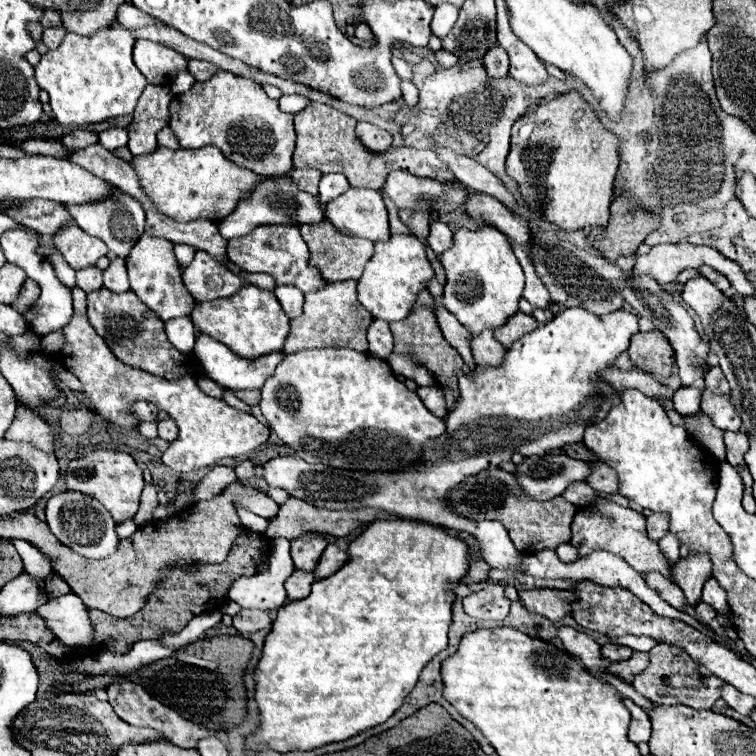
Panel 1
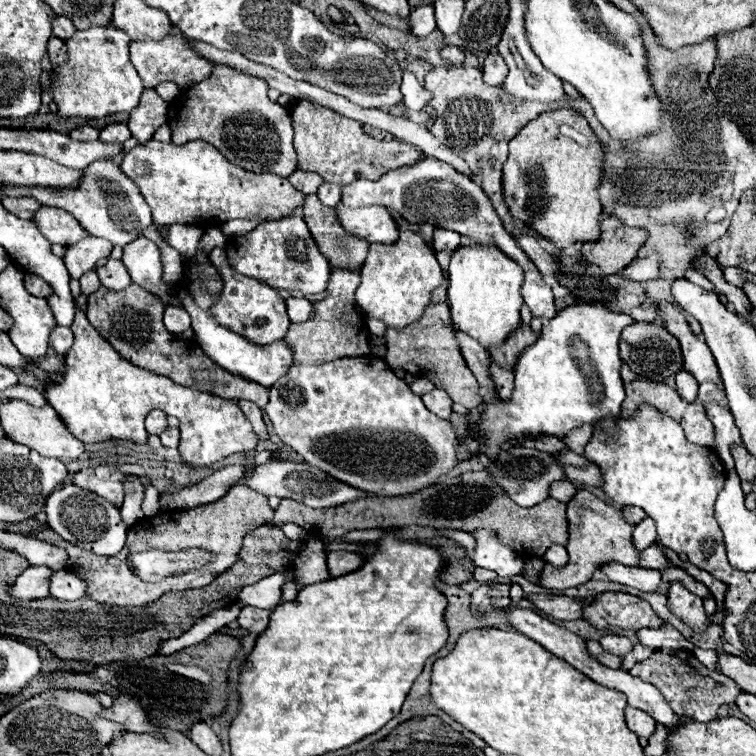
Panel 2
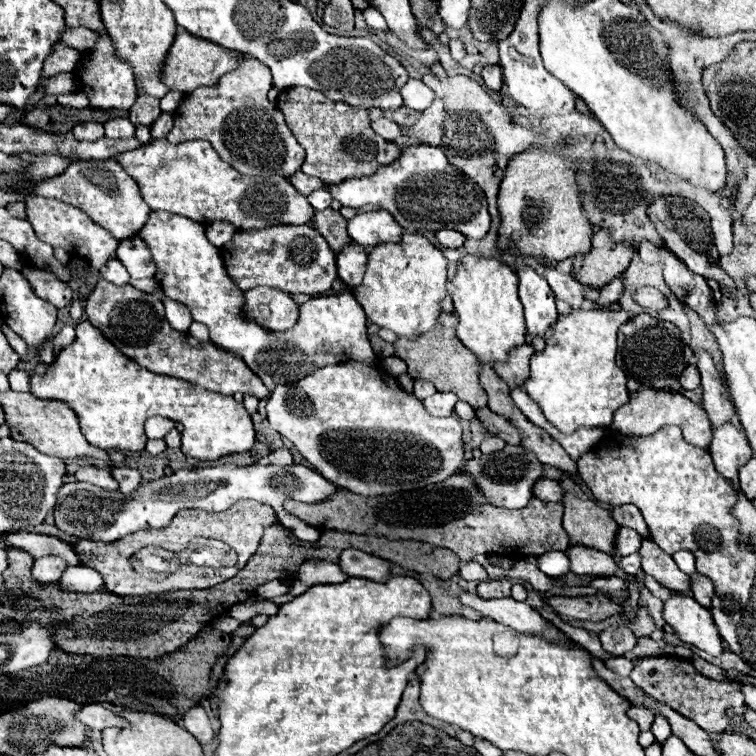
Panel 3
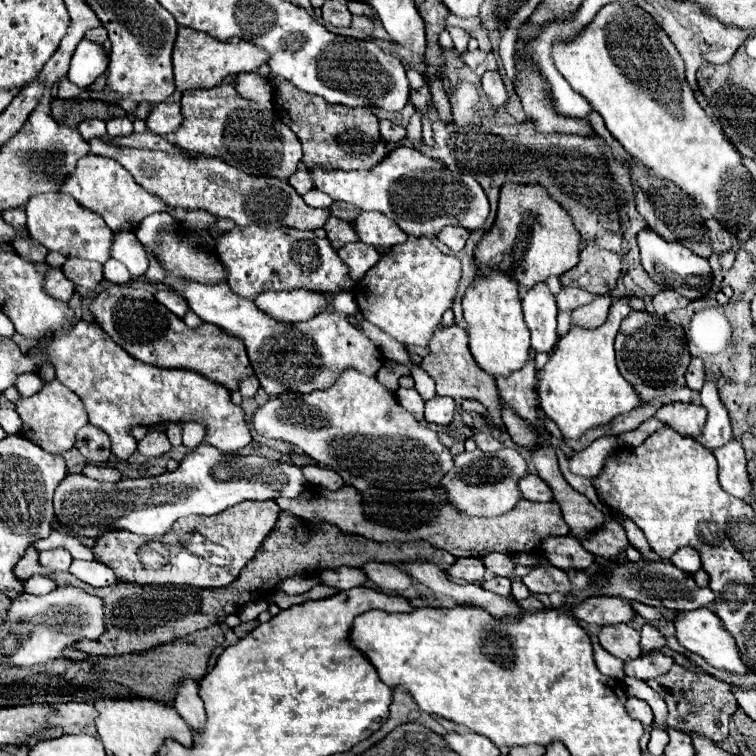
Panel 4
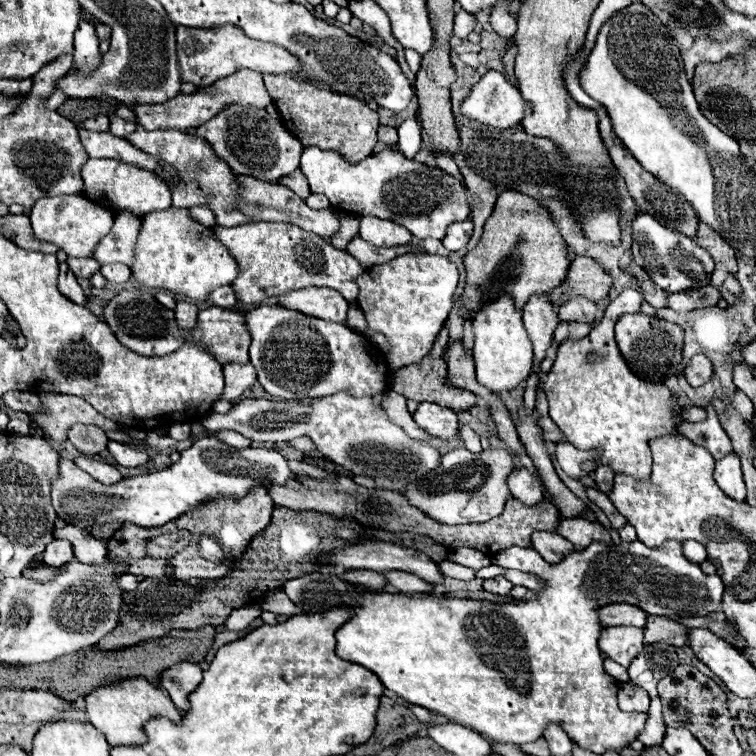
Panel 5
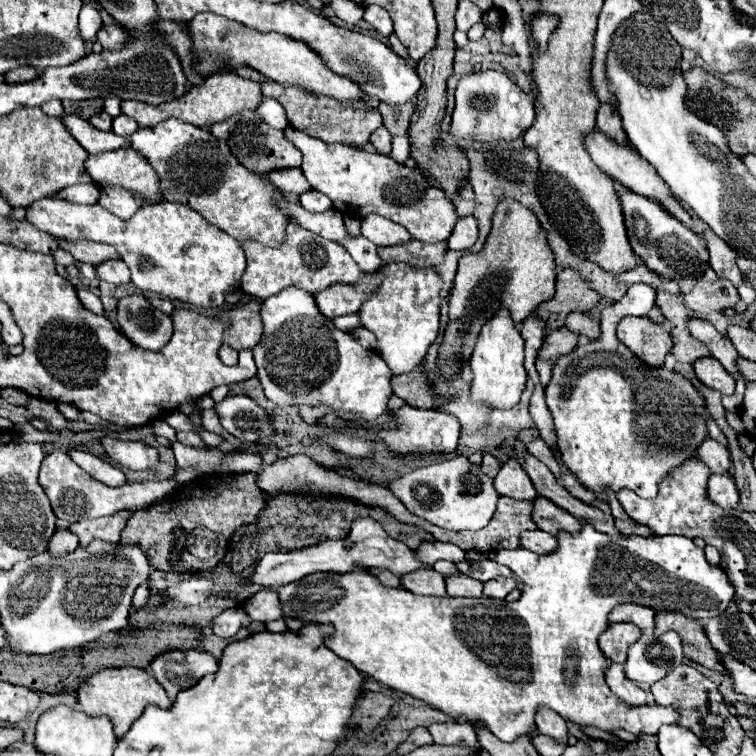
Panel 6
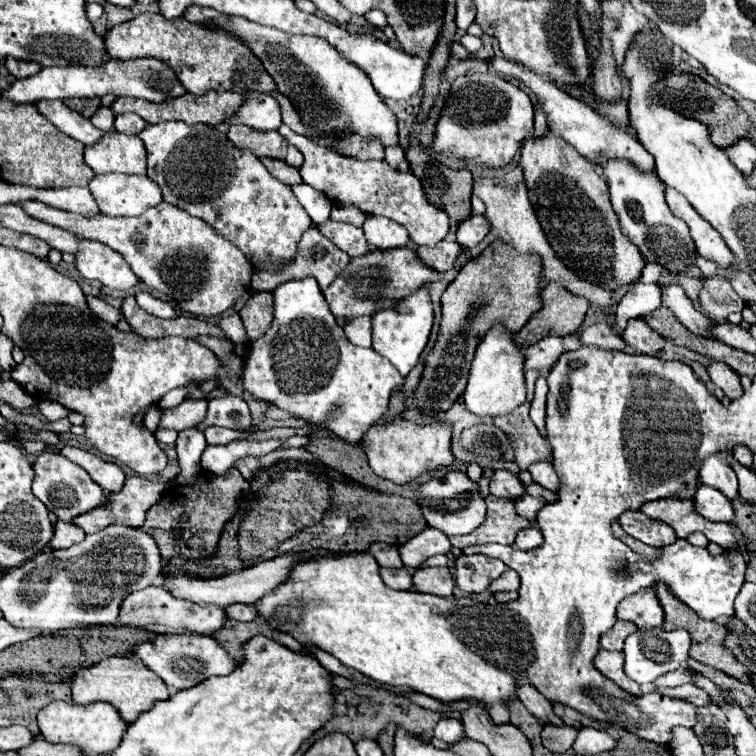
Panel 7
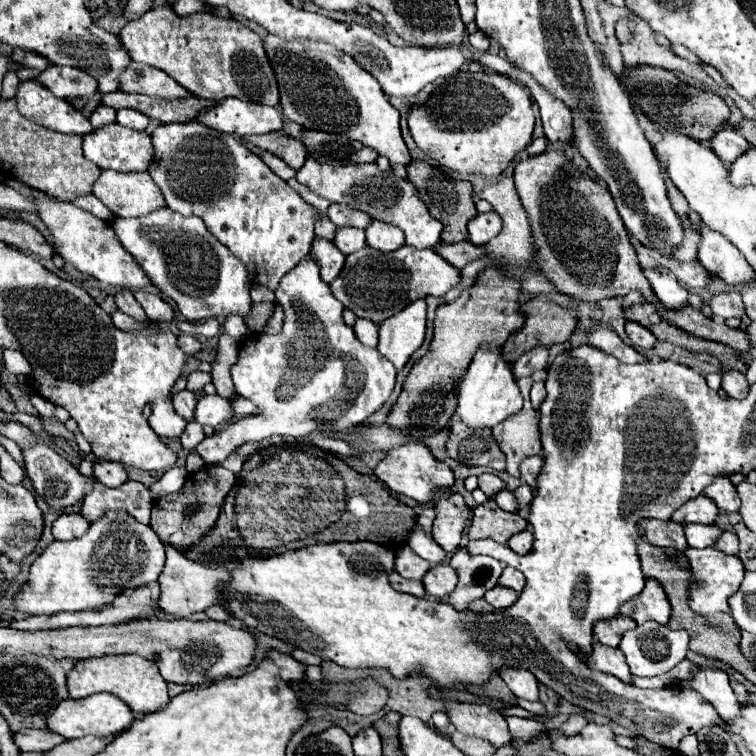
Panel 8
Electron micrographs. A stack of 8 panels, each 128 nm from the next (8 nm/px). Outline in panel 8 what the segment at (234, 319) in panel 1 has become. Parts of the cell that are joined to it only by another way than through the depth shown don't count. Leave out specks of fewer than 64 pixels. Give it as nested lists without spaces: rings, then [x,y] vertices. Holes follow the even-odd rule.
[[[402,246],[396,252],[380,252],[376,248],[364,248],[348,254],[346,264],[336,280],[330,282],[330,290],[344,308],[356,312],[358,318],[368,318],[376,324],[388,316],[404,310],[418,298],[444,296],[460,280],[460,270],[450,266],[446,260],[436,256],[432,248],[418,250]]]

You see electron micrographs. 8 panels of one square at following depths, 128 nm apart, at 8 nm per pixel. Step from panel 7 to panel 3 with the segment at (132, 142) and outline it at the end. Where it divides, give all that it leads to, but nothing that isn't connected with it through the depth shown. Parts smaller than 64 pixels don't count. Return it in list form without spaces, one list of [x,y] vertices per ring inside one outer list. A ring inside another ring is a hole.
[[[88,160],[80,164],[70,164],[60,176],[46,178],[24,188],[26,196],[42,196],[62,200],[80,208],[94,224],[108,230],[116,240],[126,240],[136,236],[150,216],[148,204],[144,204],[138,184],[120,168],[116,160]]]

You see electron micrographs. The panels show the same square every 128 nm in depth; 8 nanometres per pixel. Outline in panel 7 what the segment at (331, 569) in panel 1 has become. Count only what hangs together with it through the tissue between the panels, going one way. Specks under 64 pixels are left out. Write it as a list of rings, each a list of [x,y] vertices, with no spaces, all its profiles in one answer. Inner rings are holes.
[[[438,566],[416,570],[412,574],[412,584],[414,584],[414,590],[420,594],[434,594],[442,598],[450,598],[454,588],[448,568],[438,568]]]

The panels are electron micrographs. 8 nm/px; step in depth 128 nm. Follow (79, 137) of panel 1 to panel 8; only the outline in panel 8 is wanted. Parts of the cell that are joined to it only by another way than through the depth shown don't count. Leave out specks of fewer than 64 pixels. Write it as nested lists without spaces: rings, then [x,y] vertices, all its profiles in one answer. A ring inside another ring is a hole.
[[[98,106],[92,116],[90,116],[90,122],[94,128],[102,128],[102,126],[108,126],[108,124],[114,124],[116,122],[116,110],[108,108],[108,106]]]

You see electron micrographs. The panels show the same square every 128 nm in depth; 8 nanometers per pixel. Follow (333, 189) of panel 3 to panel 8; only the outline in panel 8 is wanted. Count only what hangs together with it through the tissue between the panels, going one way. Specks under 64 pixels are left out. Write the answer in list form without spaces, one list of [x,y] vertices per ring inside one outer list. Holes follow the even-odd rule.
[[[308,158],[304,168],[298,170],[296,180],[330,202],[348,204],[350,208],[370,214],[374,220],[378,218],[382,222],[402,228],[406,234],[408,246],[434,248],[440,242],[440,234],[444,226],[440,220],[430,216],[426,204],[418,198],[414,184],[410,184],[406,178],[394,176],[392,172],[382,172],[376,162],[332,166],[332,164],[320,164],[314,158]],[[372,204],[378,204],[378,206],[372,206]]]

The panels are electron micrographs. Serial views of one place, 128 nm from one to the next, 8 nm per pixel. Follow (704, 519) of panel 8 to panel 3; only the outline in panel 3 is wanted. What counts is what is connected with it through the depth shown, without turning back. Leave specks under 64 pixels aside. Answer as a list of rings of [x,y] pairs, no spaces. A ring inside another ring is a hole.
[[[726,422],[714,428],[712,444],[708,446],[716,470],[728,480],[728,484],[738,486],[738,468],[744,460],[752,458],[752,448],[742,430],[738,430],[732,422]]]

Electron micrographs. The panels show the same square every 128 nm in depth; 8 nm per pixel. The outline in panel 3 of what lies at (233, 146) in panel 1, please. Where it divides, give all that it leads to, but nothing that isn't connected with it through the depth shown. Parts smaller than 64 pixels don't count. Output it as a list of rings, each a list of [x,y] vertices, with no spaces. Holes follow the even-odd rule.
[[[246,58],[236,70],[220,76],[214,86],[200,86],[184,96],[174,112],[174,128],[166,140],[172,144],[208,140],[224,162],[246,176],[278,174],[288,178],[300,170],[304,148],[288,130],[284,114],[266,98],[270,88],[270,70],[254,58]]]

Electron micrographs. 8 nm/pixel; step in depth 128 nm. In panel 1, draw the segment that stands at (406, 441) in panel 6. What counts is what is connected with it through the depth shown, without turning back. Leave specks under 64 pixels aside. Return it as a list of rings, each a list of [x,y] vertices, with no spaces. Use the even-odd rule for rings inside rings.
[[[430,386],[430,388],[418,388],[416,394],[420,396],[420,400],[424,402],[424,406],[438,418],[446,416],[446,406],[444,406],[444,392],[438,386]]]

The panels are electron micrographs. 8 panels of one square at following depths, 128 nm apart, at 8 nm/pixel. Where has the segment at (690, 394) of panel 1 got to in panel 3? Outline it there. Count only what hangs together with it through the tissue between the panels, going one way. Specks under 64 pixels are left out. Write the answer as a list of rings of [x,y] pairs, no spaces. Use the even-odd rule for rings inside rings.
[[[690,364],[682,374],[680,374],[680,384],[684,390],[694,390],[700,386],[700,372],[694,364]]]

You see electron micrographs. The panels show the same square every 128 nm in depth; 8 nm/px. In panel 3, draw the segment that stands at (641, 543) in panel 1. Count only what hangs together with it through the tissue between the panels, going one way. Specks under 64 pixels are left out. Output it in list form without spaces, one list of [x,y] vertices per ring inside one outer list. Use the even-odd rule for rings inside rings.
[[[570,476],[560,478],[560,484],[564,488],[564,530],[570,536],[570,544],[582,544],[584,548],[592,548],[592,550],[600,550],[606,554],[614,552],[616,546],[616,536],[620,526],[612,520],[612,512],[604,510],[600,506],[596,506],[596,502],[592,502],[576,482],[570,480]]]

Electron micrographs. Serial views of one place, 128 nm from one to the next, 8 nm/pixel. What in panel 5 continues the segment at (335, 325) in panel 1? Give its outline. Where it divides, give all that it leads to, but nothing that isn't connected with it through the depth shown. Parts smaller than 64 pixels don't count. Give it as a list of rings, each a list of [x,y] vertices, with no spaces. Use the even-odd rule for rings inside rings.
[[[360,236],[346,246],[346,252],[350,256],[354,256],[364,268],[384,264],[384,262],[388,262],[400,254],[406,254],[410,250],[422,250],[422,248],[414,246],[414,244],[406,244],[400,248],[372,248],[372,244],[364,244],[364,240],[360,240]]]

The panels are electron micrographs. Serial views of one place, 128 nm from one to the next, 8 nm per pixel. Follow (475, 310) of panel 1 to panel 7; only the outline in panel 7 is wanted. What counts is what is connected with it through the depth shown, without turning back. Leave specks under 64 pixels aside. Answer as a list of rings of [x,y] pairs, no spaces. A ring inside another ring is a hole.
[[[496,324],[490,332],[480,340],[476,348],[476,356],[470,366],[468,386],[462,394],[466,408],[478,416],[506,416],[514,412],[526,400],[526,382],[524,382],[524,354],[516,348],[512,334],[502,326]]]

